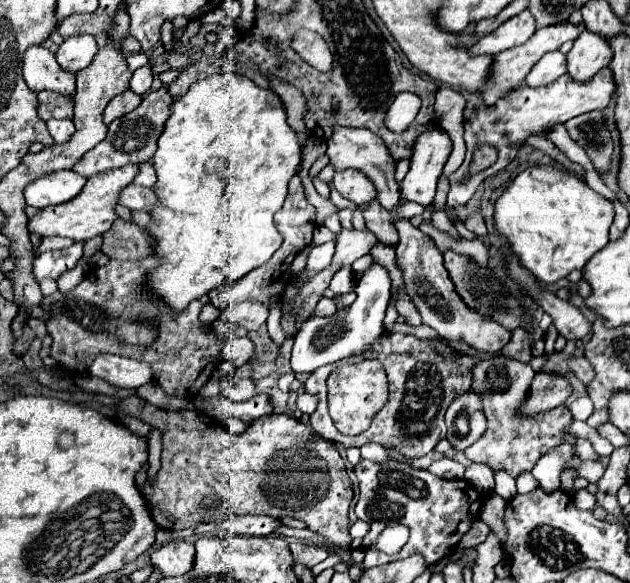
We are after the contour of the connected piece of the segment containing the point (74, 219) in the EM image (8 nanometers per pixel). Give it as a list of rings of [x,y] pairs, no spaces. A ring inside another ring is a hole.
[[[128,165],[128,167],[120,167],[120,169],[112,169],[106,171],[102,175],[90,177],[84,191],[62,205],[56,207],[46,207],[42,213],[38,213],[34,219],[28,219],[28,231],[38,233],[42,237],[52,237],[52,235],[60,235],[60,237],[72,237],[76,241],[82,239],[92,239],[98,235],[104,235],[104,231],[108,231],[108,227],[112,227],[112,223],[118,219],[118,213],[114,211],[114,207],[118,205],[118,197],[120,191],[134,181],[136,171],[140,165]]]

